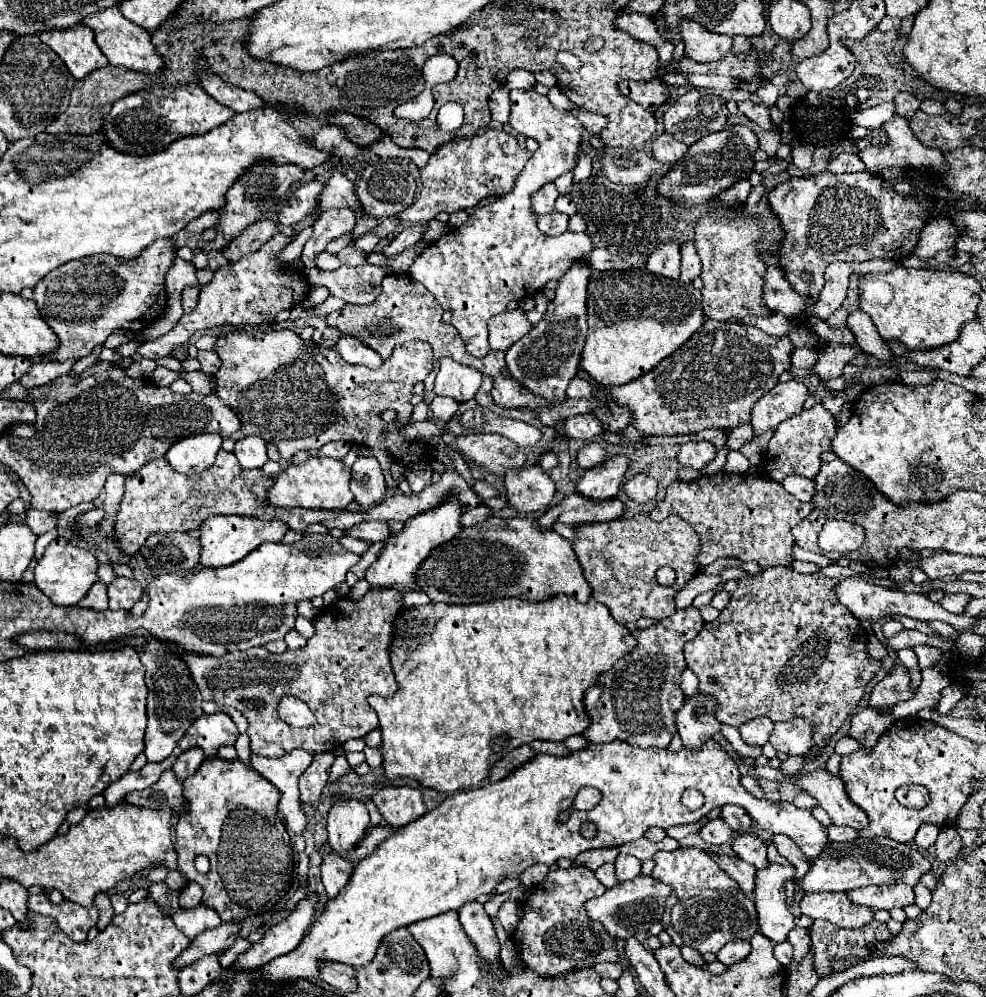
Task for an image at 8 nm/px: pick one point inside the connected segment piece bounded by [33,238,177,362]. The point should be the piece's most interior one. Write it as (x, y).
(85, 301)

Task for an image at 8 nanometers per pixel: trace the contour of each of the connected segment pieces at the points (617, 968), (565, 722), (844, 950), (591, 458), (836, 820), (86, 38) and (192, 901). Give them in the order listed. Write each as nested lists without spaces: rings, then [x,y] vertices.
[[[615,962],[615,964],[599,964],[599,966],[595,966],[595,972],[599,976],[607,976],[607,978],[617,980],[621,976],[621,972],[623,972],[623,966],[619,962]]]
[[[559,594],[533,604],[503,598],[469,606],[429,604],[405,610],[395,620],[391,642],[397,692],[391,698],[369,696],[383,736],[379,750],[385,778],[413,778],[425,788],[453,794],[483,784],[491,768],[523,744],[533,740],[563,742],[573,734],[583,734],[591,724],[583,706],[587,688],[595,686],[599,676],[627,656],[635,644],[627,626],[615,622],[607,606],[595,598],[579,604],[575,598]]]
[[[815,920],[809,934],[811,934],[811,950],[815,954],[813,962],[819,976],[833,974],[831,970],[833,958],[847,958],[847,956],[869,958],[867,946],[889,938],[887,926],[875,920],[857,930],[845,930],[823,920]]]
[[[597,442],[585,444],[585,446],[577,452],[577,464],[579,464],[579,468],[583,468],[583,470],[589,470],[589,468],[601,464],[603,458],[605,458],[605,450],[603,450],[603,446],[597,444]]]
[[[821,768],[795,780],[795,784],[819,800],[819,806],[827,810],[835,826],[851,826],[855,830],[867,826],[867,814],[851,802],[839,776],[831,776],[825,768]]]
[[[81,24],[67,30],[45,30],[43,34],[39,34],[39,38],[57,52],[75,80],[81,80],[93,70],[109,64],[95,44],[93,32],[89,28],[83,28]]]
[[[187,882],[187,886],[181,890],[179,906],[181,906],[183,910],[197,908],[197,906],[201,904],[201,894],[203,894],[203,888],[201,888],[197,882]]]

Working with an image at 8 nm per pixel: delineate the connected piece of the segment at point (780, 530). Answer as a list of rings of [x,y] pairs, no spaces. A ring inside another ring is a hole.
[[[719,472],[713,478],[703,478],[703,482],[701,476],[693,482],[675,480],[669,484],[665,498],[649,512],[649,518],[661,522],[667,516],[679,516],[689,522],[701,540],[699,554],[695,556],[697,570],[713,564],[717,558],[755,560],[761,570],[767,570],[771,566],[789,566],[795,560],[791,530],[813,508],[811,502],[797,500],[779,482],[769,478],[761,482],[745,474]]]

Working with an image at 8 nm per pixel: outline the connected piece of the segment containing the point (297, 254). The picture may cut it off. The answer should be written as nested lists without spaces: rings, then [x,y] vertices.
[[[308,226],[304,228],[302,233],[300,233],[300,237],[297,237],[295,241],[288,244],[286,248],[279,253],[277,259],[283,263],[292,263],[300,260],[304,245],[311,237],[311,234],[312,227]]]

